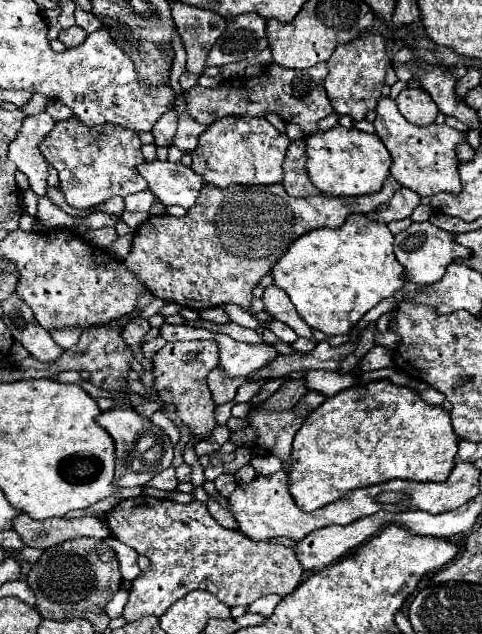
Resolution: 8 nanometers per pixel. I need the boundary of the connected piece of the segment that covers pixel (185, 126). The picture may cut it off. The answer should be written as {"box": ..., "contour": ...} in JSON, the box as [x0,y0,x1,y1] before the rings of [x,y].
{"box":[173,96,205,152],"contour":[[[183,96],[177,98],[175,102],[175,108],[179,112],[179,128],[177,128],[177,134],[175,134],[175,140],[173,144],[181,150],[187,150],[187,152],[193,152],[195,146],[197,146],[197,140],[199,140],[199,134],[205,130],[203,124],[195,122],[193,118],[189,118],[185,114],[185,108],[183,108]]]}

